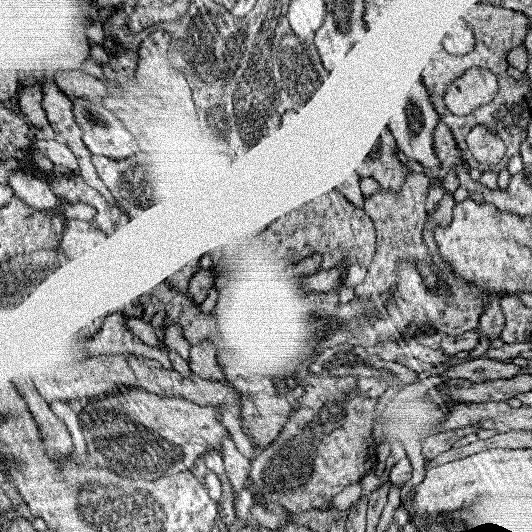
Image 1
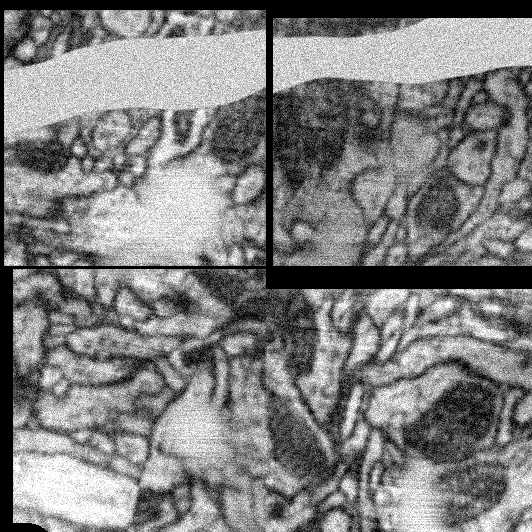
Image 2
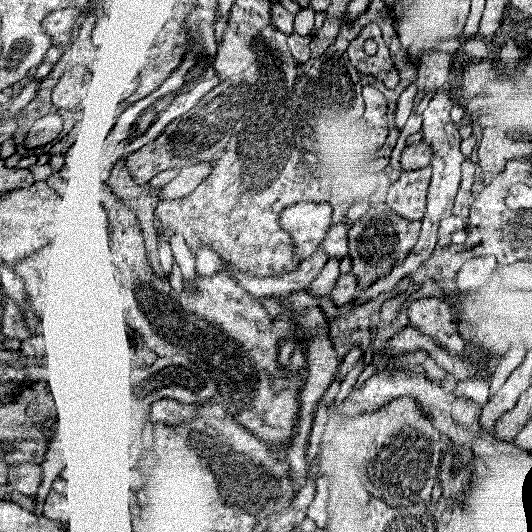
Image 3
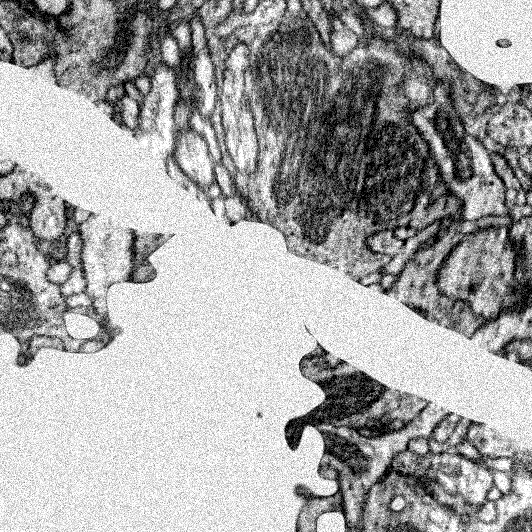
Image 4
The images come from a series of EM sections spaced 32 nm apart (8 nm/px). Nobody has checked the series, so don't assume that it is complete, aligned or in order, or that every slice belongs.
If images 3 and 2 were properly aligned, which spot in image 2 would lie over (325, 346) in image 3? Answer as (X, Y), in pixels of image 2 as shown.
(366, 318)

